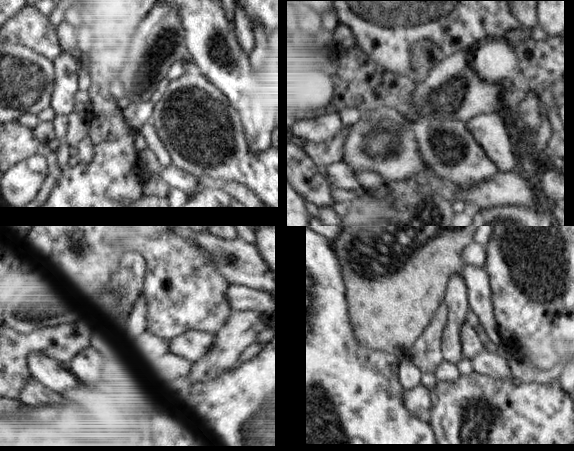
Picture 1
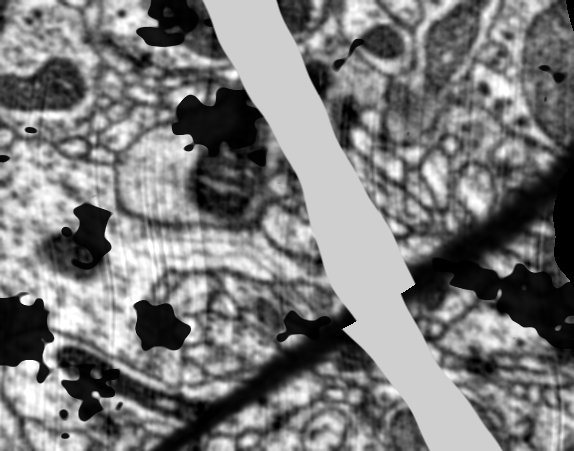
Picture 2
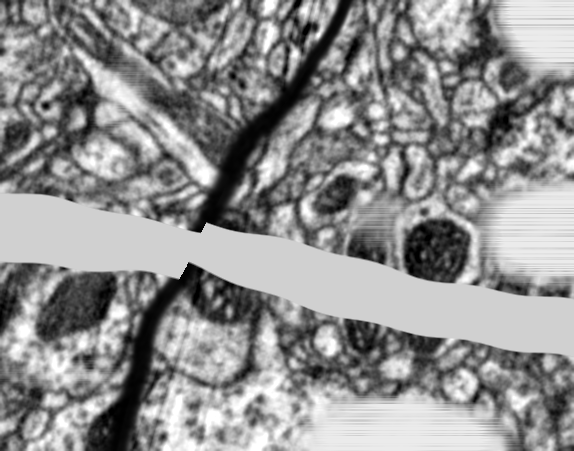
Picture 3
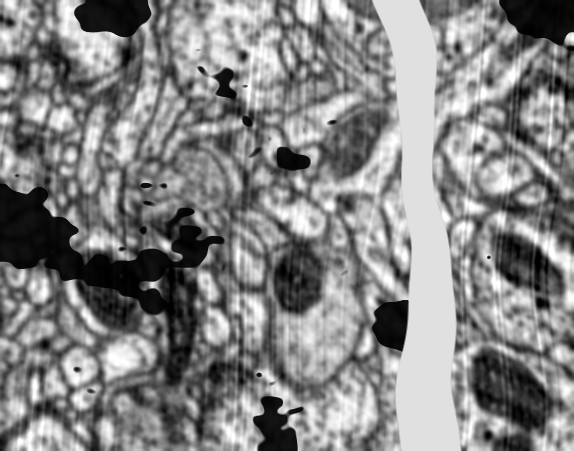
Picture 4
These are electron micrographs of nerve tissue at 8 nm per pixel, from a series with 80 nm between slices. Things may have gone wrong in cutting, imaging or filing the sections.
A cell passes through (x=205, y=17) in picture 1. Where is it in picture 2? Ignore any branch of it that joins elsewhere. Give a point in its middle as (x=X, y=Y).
(x=44, y=207)

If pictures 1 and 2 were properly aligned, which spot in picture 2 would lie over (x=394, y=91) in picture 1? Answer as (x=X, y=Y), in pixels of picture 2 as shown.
(x=462, y=90)

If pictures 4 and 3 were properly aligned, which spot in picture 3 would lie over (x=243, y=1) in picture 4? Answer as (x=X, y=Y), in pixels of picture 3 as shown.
(x=326, y=0)

